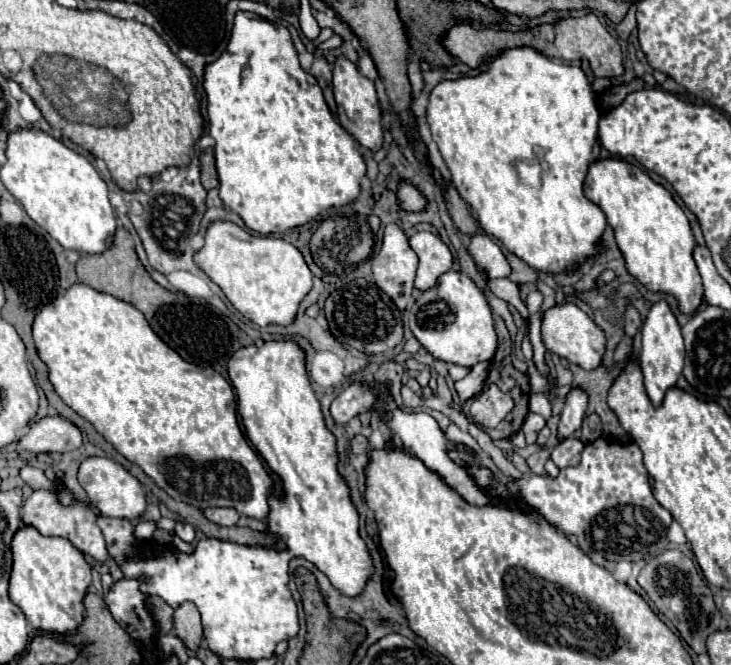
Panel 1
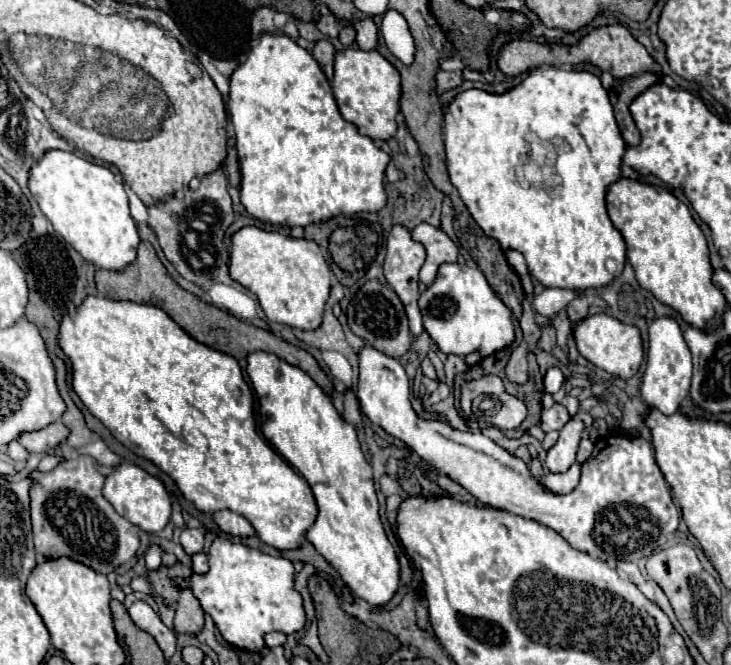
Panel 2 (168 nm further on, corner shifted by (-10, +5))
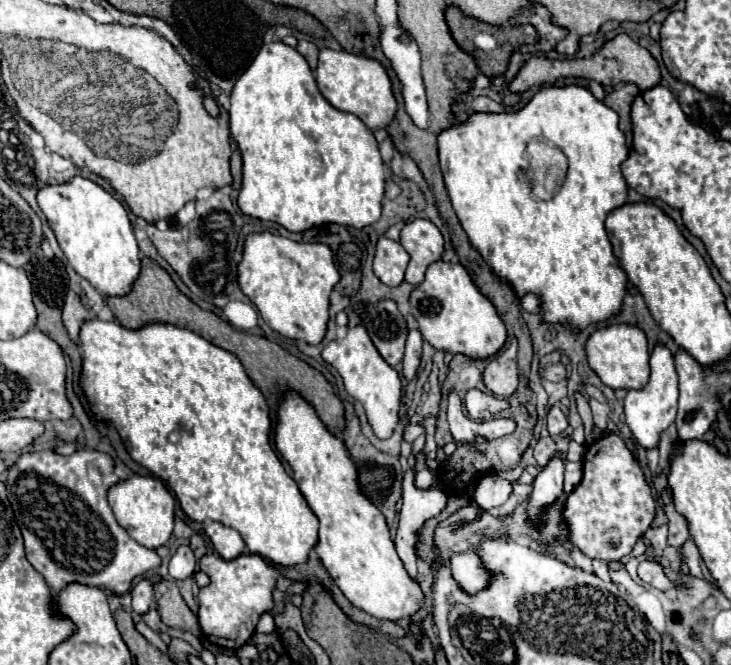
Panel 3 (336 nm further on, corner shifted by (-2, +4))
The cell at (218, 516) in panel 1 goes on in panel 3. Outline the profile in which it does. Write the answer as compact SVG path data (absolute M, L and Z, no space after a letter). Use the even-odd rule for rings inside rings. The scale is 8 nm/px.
M208 520L208 522L204 522L204 532L212 540L216 552L226 560L232 560L232 558L240 556L242 552L246 552L246 544L244 544L240 532L234 528L228 528L220 522Z

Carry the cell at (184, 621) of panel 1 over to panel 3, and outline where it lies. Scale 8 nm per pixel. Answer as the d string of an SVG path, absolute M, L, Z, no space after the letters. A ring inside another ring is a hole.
M160 580L154 586L154 598L156 598L156 604L158 604L158 612L162 616L162 622L166 626L188 630L188 632L192 632L198 638L202 636L198 620L190 612L190 608L186 606L186 602L182 600L176 582L172 582L172 580Z

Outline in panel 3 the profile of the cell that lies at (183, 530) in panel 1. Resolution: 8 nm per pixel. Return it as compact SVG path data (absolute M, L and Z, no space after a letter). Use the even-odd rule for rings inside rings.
M178 546L178 550L172 554L172 560L170 560L170 576L182 580L192 576L194 570L196 570L196 558L190 546Z

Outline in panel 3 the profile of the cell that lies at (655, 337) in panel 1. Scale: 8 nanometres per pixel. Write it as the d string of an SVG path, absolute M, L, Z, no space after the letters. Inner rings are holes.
M656 342L650 354L650 380L640 390L628 390L624 400L624 414L626 424L630 426L634 438L644 448L658 446L660 434L674 422L676 418L676 404L678 404L678 374L674 368L672 352L662 344Z

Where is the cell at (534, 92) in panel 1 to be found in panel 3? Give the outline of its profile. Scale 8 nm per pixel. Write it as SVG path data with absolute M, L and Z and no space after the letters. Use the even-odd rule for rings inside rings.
M540 86L532 100L518 112L472 112L466 122L442 130L438 134L438 152L452 206L472 246L482 254L494 274L514 286L518 296L532 292L542 298L544 320L586 328L590 322L606 320L620 310L628 278L608 242L604 220L608 212L626 202L628 186L620 164L628 158L628 148L618 128L618 114L612 108L596 100L584 86ZM532 136L560 144L568 156L568 176L556 200L532 200L528 196L528 184L520 180L520 170L512 168Z

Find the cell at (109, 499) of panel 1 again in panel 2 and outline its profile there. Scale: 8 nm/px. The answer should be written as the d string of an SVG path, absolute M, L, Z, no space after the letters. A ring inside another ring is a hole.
M122 463L122 465L114 467L112 473L106 477L102 493L124 519L128 519L132 525L136 525L138 529L142 529L146 533L158 533L170 521L172 499L170 499L170 493L166 491L164 483L160 479L148 475L144 469L140 469L136 465Z

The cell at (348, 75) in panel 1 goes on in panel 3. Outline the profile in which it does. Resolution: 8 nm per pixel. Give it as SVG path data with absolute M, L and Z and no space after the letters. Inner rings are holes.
M324 48L320 50L316 82L318 82L322 96L334 108L358 116L370 130L386 128L396 114L396 98L394 98L392 82L388 76L388 68L376 58L358 56L346 50L336 52L336 50Z

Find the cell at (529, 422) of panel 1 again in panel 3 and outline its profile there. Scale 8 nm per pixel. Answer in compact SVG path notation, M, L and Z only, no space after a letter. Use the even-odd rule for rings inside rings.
M552 406L550 412L548 412L548 432L550 436L560 436L564 434L564 430L568 428L568 420L566 420L566 414L558 408L558 406Z

